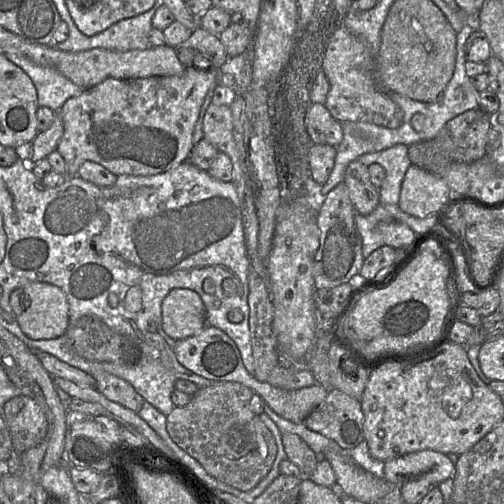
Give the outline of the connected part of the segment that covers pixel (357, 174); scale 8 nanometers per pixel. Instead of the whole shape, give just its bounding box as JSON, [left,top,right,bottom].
[343,159,381,215]

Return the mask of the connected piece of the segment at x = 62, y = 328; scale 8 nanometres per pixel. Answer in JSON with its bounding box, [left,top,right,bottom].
[10,282,69,340]

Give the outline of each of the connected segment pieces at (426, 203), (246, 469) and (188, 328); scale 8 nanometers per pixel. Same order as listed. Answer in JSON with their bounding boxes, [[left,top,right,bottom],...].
[[398,164,451,218],[166,381,277,491],[161,288,206,341]]

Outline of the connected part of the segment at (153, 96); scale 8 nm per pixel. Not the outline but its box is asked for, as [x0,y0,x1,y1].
[56,66,220,176]

